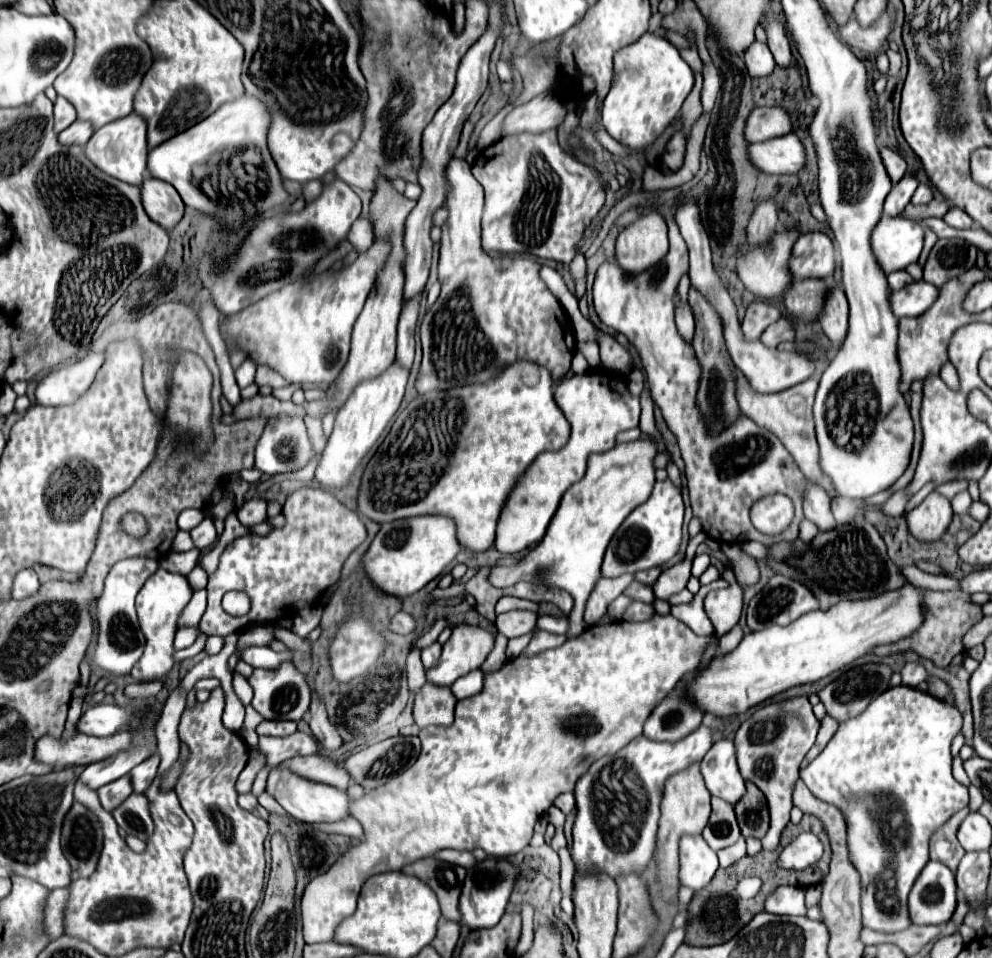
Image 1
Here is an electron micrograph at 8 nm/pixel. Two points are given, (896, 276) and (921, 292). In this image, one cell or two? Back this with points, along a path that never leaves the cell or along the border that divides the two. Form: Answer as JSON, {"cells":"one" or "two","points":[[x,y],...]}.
{"cells":"two","points":[[890,290],[903,288],[907,285],[910,285],[911,283],[916,282]]}

